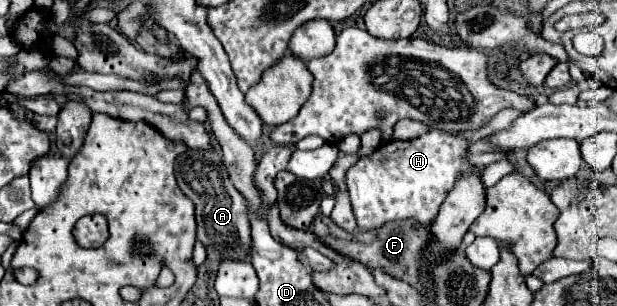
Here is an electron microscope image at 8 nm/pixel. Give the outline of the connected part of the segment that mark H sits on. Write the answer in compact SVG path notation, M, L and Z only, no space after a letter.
M441 130L415 140L391 140L373 150L371 156L361 158L345 174L347 194L353 206L357 226L363 230L379 228L391 220L417 218L419 222L431 222L441 202L447 198L461 172L471 170L471 164L463 160L467 154L467 142L457 136L449 136Z

